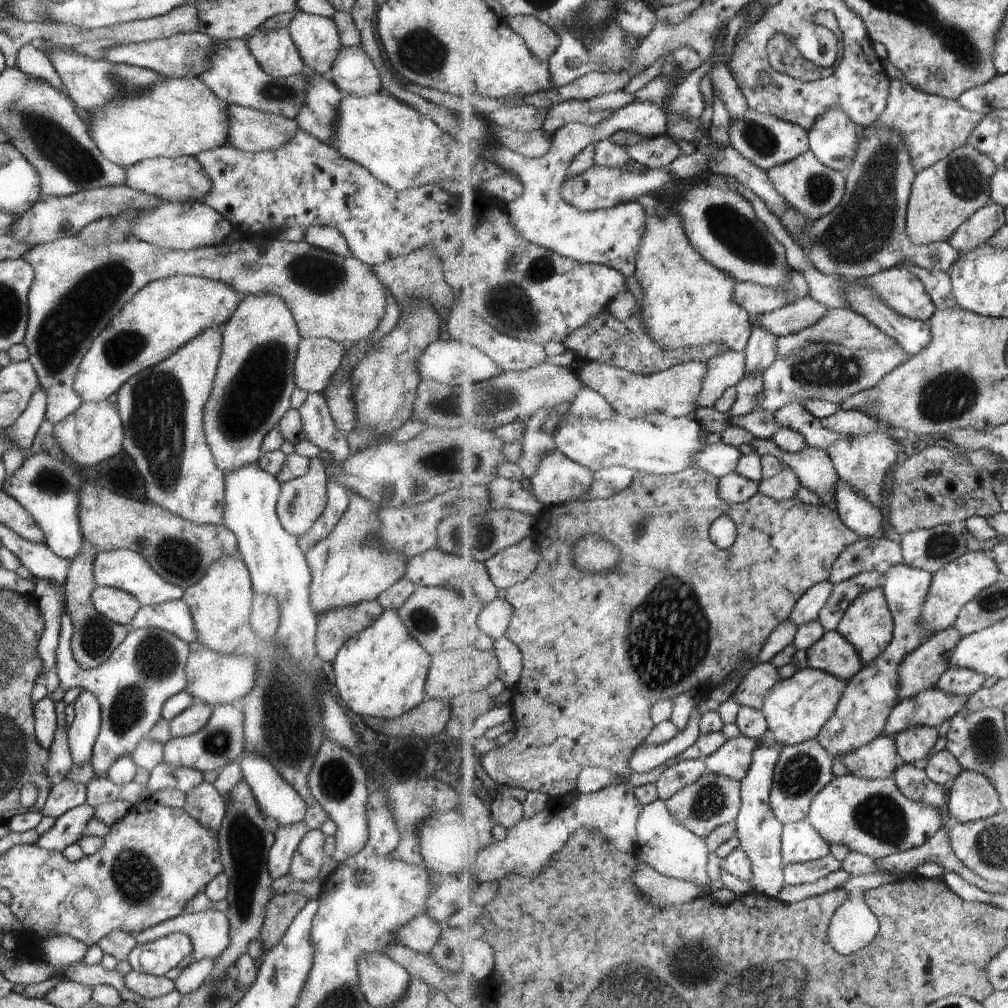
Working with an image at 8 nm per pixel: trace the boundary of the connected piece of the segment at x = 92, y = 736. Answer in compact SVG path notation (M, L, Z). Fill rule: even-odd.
M83 689L72 703L75 714L66 728L71 766L88 762L100 725L99 703L88 690Z

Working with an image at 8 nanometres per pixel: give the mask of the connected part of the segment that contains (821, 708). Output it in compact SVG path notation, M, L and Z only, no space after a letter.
M811 666L797 671L791 678L782 679L767 693L762 708L768 722L769 735L785 746L815 740L825 723L836 714L847 687L848 681Z

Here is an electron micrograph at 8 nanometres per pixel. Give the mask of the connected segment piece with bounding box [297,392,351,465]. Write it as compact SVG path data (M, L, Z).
M323 392L307 393L297 412L305 439L321 451L330 453L335 464L342 465L351 452L346 435L334 427Z

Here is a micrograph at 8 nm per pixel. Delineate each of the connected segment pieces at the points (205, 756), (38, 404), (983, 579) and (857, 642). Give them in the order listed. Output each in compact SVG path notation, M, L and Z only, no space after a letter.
M230 703L214 706L209 720L197 732L182 737L172 736L167 742L164 742L161 761L170 767L187 767L203 773L206 770L213 770L213 768L220 769L224 764L237 760L244 746L242 718L242 711L236 710Z
M37 386L29 397L25 410L12 425L1 430L17 449L28 449L40 422L44 419L46 409L45 391Z
M985 551L967 552L957 562L947 564L933 575L932 587L922 610L922 623L932 634L955 627L961 609L983 590L997 584L1001 574L992 554Z
M883 587L868 590L859 595L847 609L843 616L838 631L857 649L865 665L870 665L879 659L894 637L896 622L889 608Z

